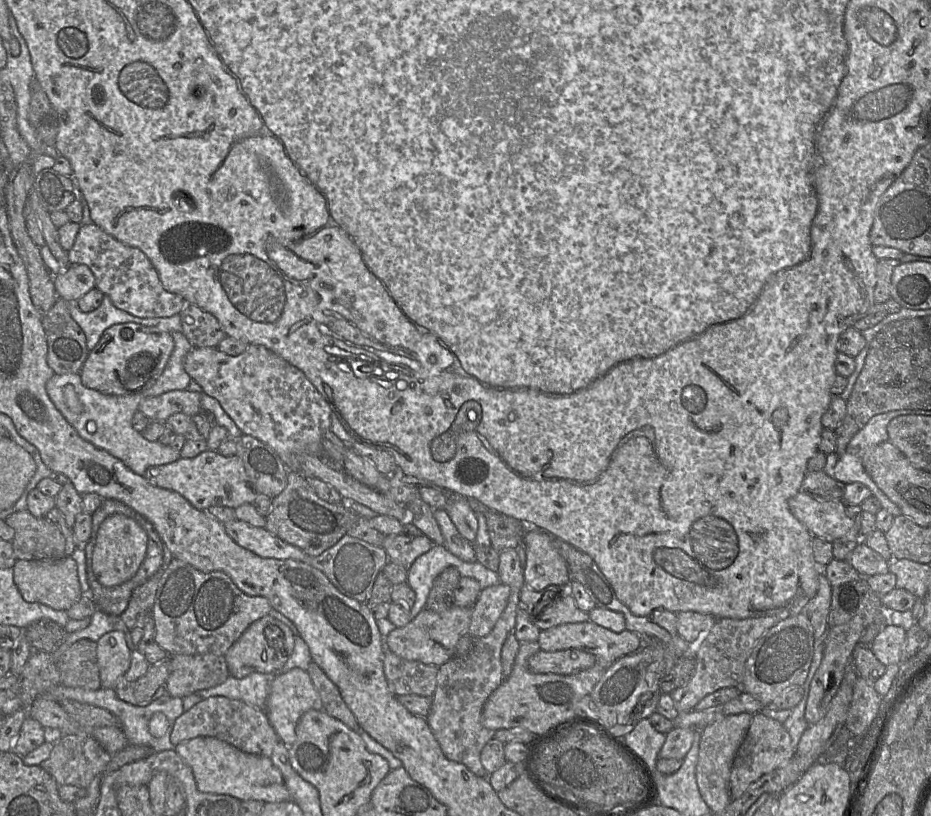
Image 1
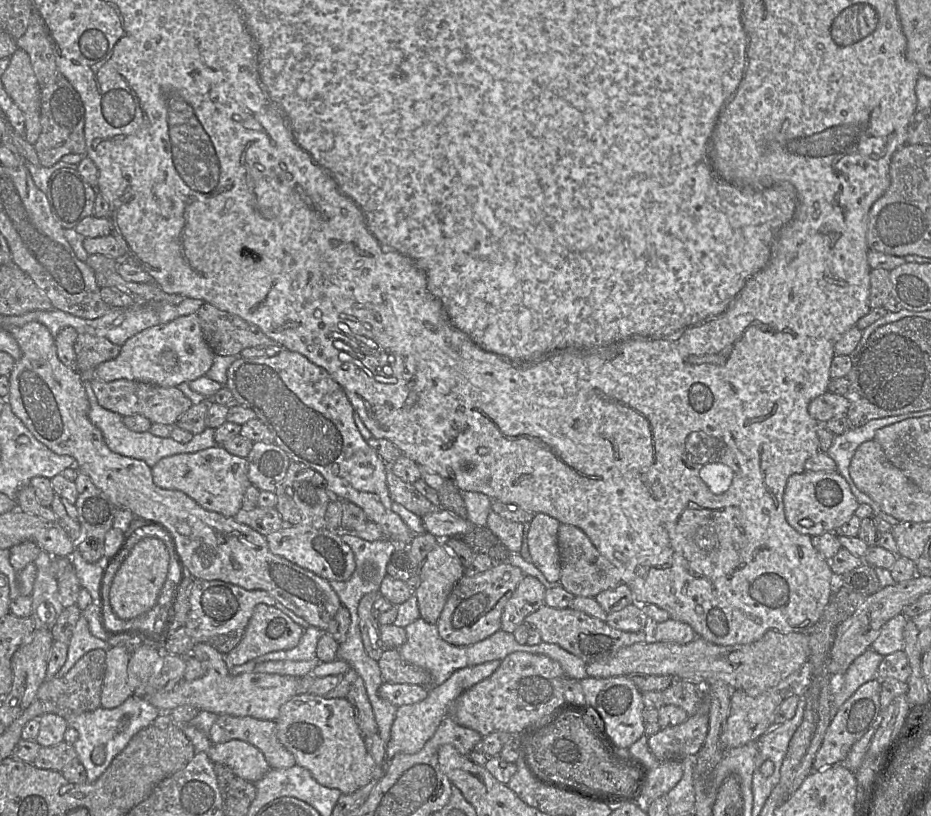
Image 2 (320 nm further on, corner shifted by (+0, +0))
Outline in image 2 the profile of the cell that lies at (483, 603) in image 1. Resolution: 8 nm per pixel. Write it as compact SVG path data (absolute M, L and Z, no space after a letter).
M525 575L505 605L501 630L514 633L526 616L545 605L545 592L545 586L538 579Z

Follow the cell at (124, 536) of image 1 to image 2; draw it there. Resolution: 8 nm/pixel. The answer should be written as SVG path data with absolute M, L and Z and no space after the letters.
M146 537L133 546L116 572L109 592L111 607L120 619L130 620L146 615L157 604L167 577L169 562L168 548L160 539Z

